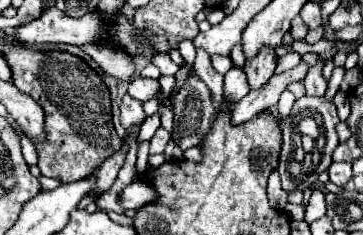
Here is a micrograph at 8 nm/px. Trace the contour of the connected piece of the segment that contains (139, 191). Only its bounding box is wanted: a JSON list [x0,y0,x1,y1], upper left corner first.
[118,180,156,210]

